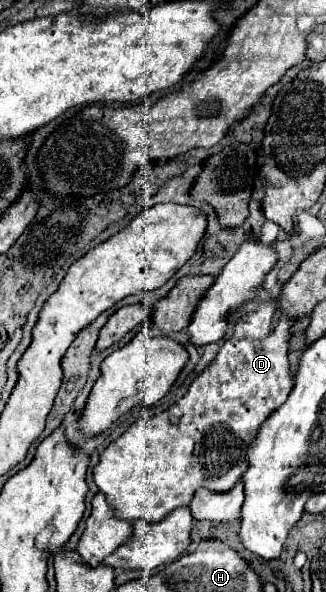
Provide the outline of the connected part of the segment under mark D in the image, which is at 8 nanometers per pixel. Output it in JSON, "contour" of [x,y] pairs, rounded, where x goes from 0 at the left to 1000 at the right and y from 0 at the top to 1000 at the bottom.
{"contour":[[[847,507],[834,510],[816,510],[791,520],[791,527],[773,527],[773,530],[755,530],[718,554],[718,568],[706,574],[687,578],[687,584],[675,588],[663,608],[583,649],[577,655],[577,666],[540,679],[534,686],[521,686],[515,693],[466,703],[466,706],[448,706],[448,709],[423,709],[417,716],[405,716],[368,740],[356,740],[350,747],[337,747],[325,753],[325,760],[307,767],[307,780],[301,780],[301,801],[294,801],[294,787],[288,787],[288,814],[301,821],[307,831],[325,834],[325,845],[337,848],[337,855],[350,858],[350,872],[368,875],[368,878],[393,878],[393,882],[411,882],[411,878],[448,878],[448,882],[491,882],[509,868],[521,868],[534,858],[552,858],[552,855],[577,855],[583,851],[583,841],[595,834],[601,824],[613,821],[632,821],[638,828],[656,828],[656,831],[693,831],[706,828],[742,804],[742,797],[755,794],[755,760],[767,753],[767,747],[785,740],[798,720],[816,713],[816,706],[859,686],[871,682],[871,676],[883,672],[890,666],[890,655],[896,655],[896,635],[890,635],[890,611],[883,611],[883,557],[890,557],[890,547],[896,541],[865,534],[853,551],[834,557],[834,534],[840,534],[840,524],[853,520]]]}

